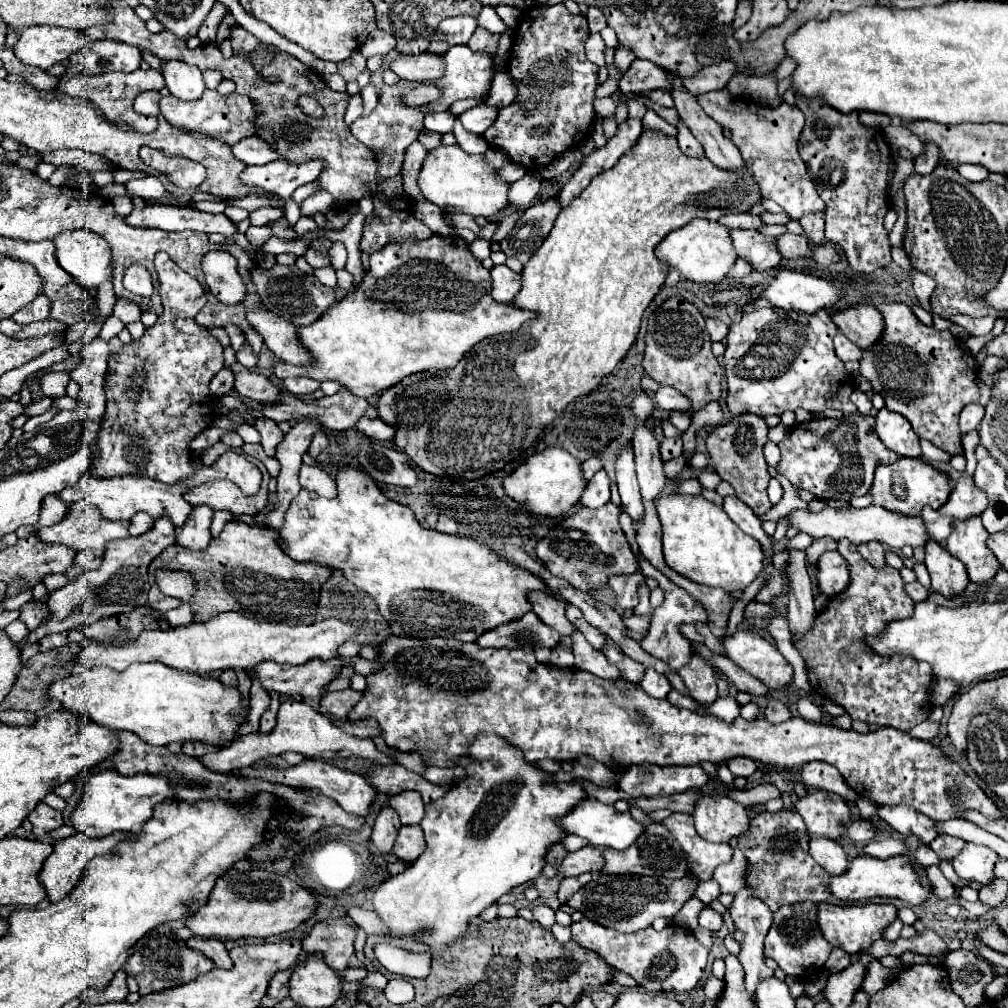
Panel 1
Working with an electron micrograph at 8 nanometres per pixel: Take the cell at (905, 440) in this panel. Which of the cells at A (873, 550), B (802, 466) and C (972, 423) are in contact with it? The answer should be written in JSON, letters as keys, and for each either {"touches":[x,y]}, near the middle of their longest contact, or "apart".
{"A":"apart","B":{"touches":[882,441]},"C":"apart"}

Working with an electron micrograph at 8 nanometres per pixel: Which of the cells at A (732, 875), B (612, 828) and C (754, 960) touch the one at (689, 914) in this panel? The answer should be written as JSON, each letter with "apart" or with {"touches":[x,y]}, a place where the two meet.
{"A":"apart","B":"apart","C":"apart"}

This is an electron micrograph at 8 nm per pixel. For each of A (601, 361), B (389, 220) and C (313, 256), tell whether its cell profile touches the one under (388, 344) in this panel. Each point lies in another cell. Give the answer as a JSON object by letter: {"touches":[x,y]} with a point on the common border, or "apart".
{"A":{"touches":[470,349]},"B":{"touches":[401,243]},"C":"apart"}

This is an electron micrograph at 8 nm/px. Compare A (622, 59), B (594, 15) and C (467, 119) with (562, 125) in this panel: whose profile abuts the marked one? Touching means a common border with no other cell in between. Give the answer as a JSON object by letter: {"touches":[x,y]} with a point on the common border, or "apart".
{"A":"apart","B":{"touches":[588,24]},"C":{"touches":[492,123]}}

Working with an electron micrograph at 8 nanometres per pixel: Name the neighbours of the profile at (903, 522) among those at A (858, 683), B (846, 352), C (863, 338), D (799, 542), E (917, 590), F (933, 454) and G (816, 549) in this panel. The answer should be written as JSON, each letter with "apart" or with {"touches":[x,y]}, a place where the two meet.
{"A":{"touches":[848,540]},"B":"apart","C":"apart","D":{"touches":[807,533]},"E":"apart","F":"apart","G":{"touches":[828,538]}}

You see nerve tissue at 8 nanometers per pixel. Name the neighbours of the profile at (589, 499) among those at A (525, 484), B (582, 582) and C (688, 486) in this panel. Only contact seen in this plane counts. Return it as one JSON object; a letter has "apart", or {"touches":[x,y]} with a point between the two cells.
{"A":{"touches":[583,491]},"B":{"touches":[596,508]},"C":"apart"}

